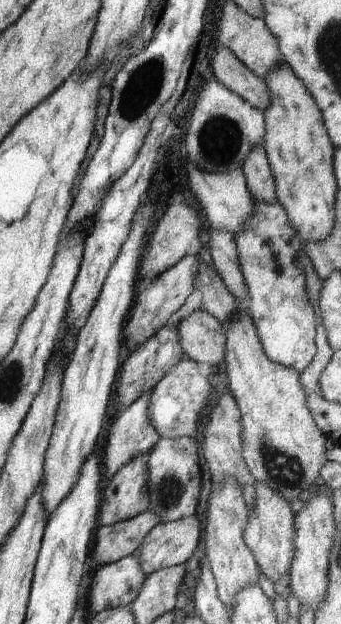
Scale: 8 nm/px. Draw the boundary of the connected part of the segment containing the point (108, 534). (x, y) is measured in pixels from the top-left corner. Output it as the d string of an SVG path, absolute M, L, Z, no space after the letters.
M146 511L131 520L100 526L96 531L94 551L90 554L92 563L106 565L136 554L143 539L158 523L159 517Z

